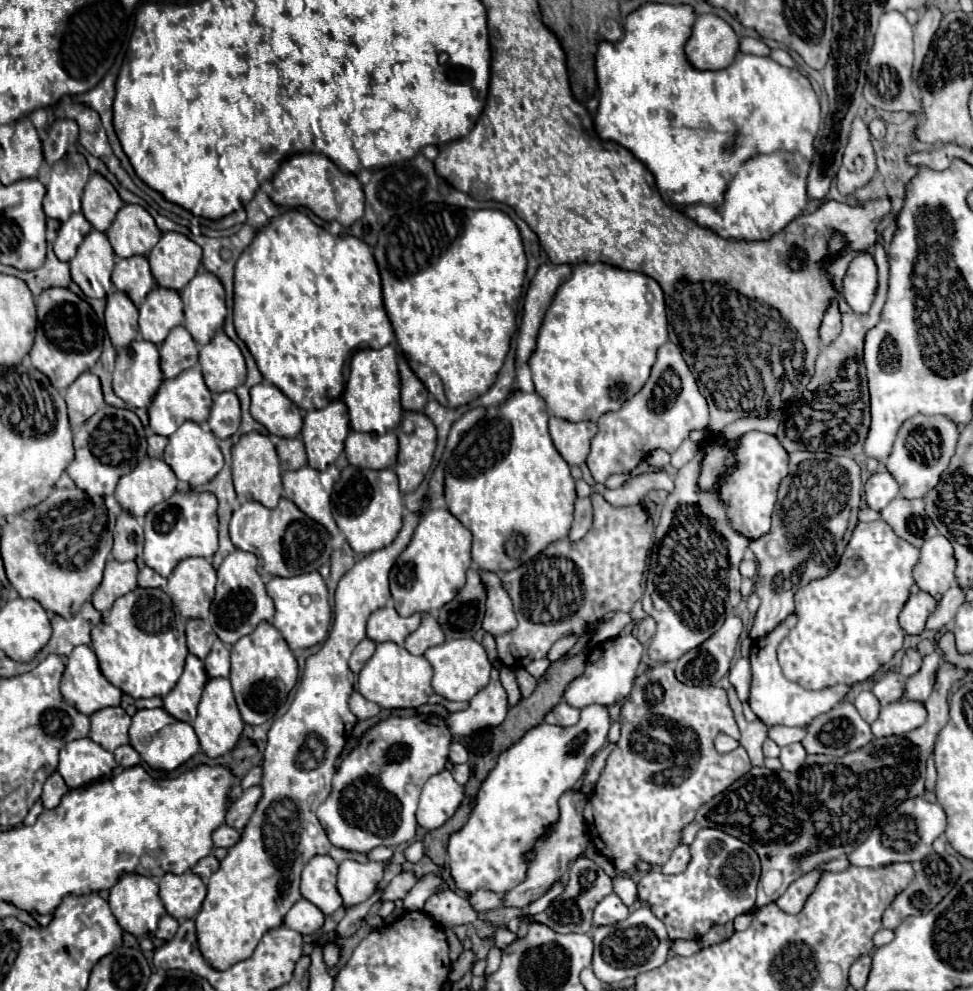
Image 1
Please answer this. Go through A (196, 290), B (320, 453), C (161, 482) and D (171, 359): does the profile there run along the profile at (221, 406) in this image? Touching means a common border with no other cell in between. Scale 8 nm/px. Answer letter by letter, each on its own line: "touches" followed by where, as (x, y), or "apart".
A: apart
B: apart
C: apart
D: apart

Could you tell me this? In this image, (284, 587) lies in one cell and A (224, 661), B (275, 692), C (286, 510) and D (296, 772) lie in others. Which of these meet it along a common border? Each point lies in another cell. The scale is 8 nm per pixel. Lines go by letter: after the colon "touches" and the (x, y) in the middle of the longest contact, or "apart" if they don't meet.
A: apart
B: touches (282, 635)
C: touches (292, 577)
D: touches (330, 625)

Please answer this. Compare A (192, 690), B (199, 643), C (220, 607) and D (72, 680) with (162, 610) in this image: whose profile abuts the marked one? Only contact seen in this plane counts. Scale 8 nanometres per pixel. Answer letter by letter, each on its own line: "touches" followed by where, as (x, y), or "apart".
A: touches (179, 678)
B: touches (185, 638)
C: apart
D: touches (102, 672)

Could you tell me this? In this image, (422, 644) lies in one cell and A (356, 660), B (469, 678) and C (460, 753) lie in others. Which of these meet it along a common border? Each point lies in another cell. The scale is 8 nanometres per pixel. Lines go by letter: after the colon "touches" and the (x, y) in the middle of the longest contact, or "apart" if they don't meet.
A: apart
B: touches (433, 646)
C: apart

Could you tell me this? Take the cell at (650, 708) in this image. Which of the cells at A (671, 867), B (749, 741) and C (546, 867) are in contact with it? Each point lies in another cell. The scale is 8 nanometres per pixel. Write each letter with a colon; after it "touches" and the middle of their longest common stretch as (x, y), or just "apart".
A: touches (670, 856)
B: touches (735, 720)
C: touches (585, 821)

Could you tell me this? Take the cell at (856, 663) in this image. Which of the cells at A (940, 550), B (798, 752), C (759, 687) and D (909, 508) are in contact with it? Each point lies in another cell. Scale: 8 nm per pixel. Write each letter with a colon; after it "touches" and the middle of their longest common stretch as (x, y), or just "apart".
A: touches (914, 567)
B: apart
C: touches (793, 680)
D: touches (897, 534)

